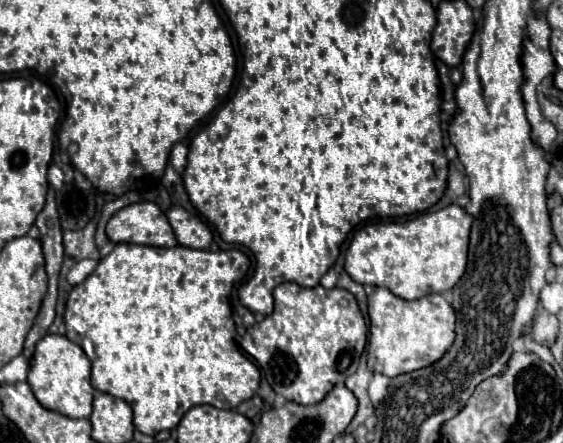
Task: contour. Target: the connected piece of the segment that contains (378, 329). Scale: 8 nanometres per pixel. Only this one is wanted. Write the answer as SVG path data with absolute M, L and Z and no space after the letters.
M375 288L369 296L369 332L369 370L397 378L401 374L427 368L443 358L455 340L455 310L441 294L431 294L409 302L397 298L387 288Z

